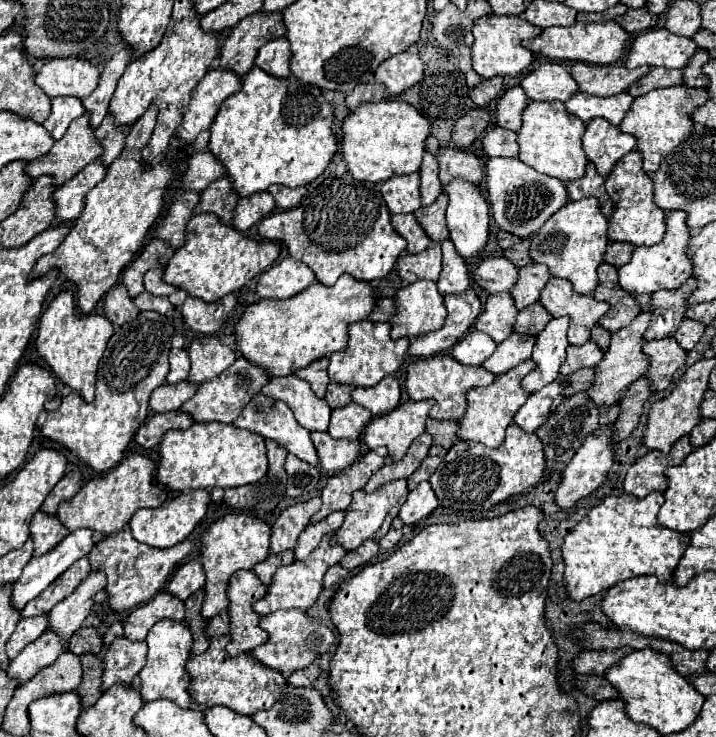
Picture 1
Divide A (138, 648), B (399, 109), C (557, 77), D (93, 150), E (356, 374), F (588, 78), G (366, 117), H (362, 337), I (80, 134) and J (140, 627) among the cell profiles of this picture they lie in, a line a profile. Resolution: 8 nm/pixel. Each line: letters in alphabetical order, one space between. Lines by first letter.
A
B G
C
D I
E H
F
J

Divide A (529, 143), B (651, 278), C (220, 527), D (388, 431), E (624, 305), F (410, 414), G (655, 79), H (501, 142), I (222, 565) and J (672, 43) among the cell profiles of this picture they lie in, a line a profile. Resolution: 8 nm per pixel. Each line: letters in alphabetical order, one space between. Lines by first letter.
A
B
C I
D F
E
G
H
J

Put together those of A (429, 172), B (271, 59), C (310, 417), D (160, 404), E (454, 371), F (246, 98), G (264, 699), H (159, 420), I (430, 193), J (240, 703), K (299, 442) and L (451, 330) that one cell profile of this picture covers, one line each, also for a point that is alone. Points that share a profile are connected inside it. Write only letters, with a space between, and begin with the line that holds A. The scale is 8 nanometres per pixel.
A I
B
C
D
E
F
G J
H
K
L

